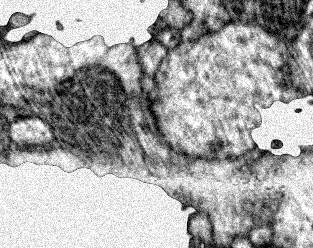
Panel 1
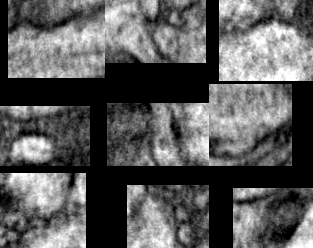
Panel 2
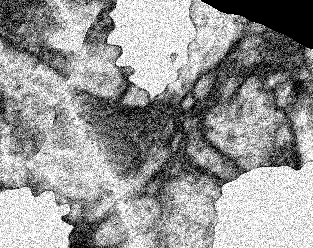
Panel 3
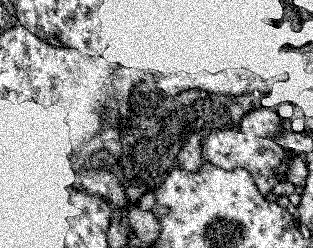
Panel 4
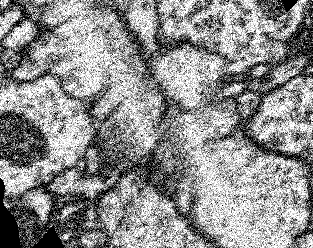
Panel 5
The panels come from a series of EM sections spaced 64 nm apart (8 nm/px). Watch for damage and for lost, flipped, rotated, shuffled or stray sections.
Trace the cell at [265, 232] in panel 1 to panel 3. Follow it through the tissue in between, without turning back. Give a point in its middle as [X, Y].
[286, 93]

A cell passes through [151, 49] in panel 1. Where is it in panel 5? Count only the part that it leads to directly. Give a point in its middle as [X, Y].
[217, 121]

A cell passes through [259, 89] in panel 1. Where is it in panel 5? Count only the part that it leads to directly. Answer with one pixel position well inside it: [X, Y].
[257, 206]

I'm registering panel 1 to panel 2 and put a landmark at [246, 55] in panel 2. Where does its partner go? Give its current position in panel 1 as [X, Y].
[220, 57]

